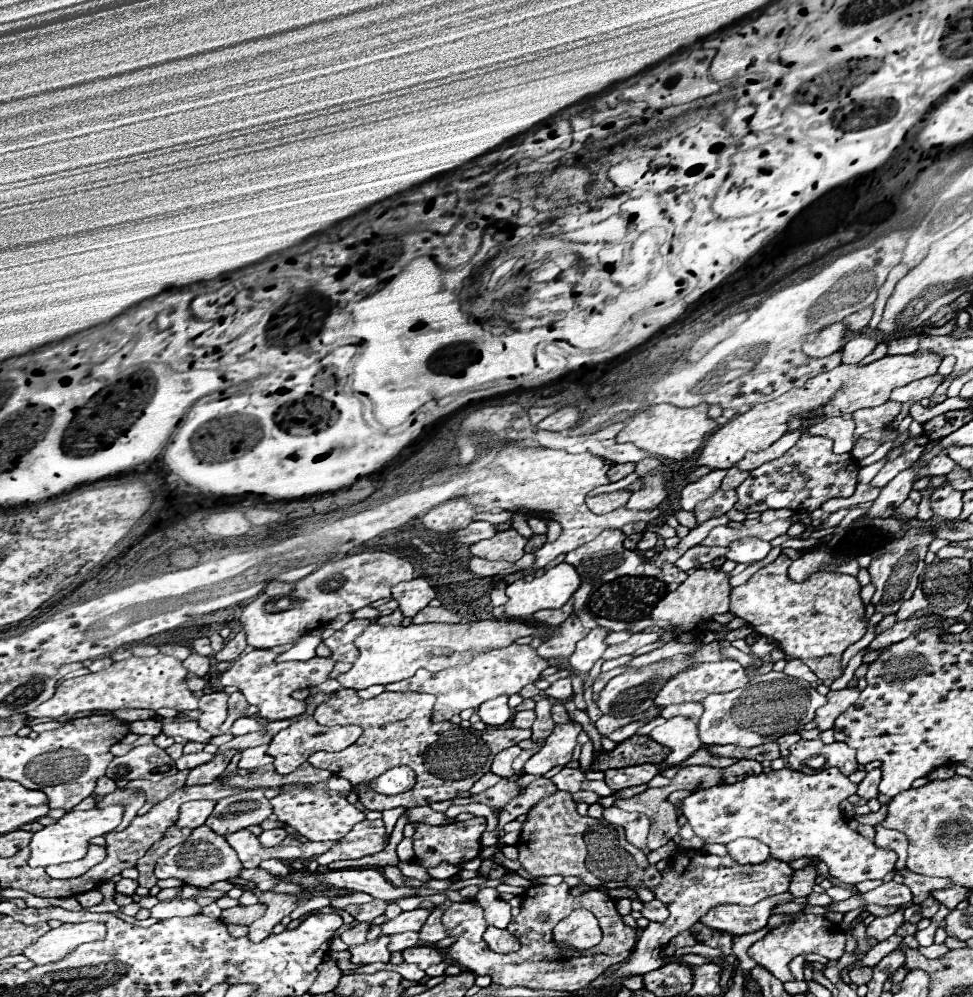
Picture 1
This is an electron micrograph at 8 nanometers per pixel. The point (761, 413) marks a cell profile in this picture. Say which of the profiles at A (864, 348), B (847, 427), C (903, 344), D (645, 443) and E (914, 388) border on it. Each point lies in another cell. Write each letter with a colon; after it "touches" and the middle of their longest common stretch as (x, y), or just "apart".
A: touches (849, 363)
B: touches (826, 417)
C: touches (900, 354)
D: touches (707, 437)
E: touches (910, 383)

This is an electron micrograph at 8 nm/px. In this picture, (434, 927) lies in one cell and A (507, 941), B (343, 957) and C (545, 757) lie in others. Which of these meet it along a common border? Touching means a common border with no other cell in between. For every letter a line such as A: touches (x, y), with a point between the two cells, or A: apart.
A: apart
B: apart
C: apart

